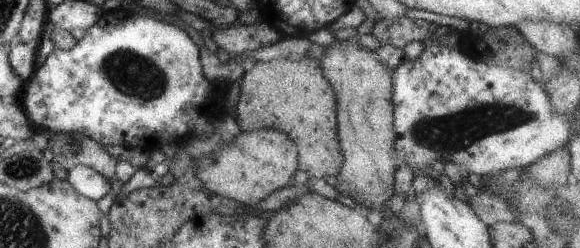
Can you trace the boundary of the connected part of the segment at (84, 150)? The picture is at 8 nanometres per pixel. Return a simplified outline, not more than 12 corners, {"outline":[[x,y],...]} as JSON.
{"outline":[[56,132],[52,161],[114,179],[117,161],[86,133]]}

